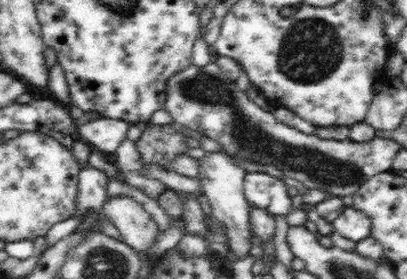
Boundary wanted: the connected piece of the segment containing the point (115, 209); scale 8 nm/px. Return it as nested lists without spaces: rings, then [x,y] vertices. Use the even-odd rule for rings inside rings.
[[[109,197],[104,204],[104,215],[116,225],[121,240],[134,250],[147,253],[158,236],[158,225],[132,197]]]

